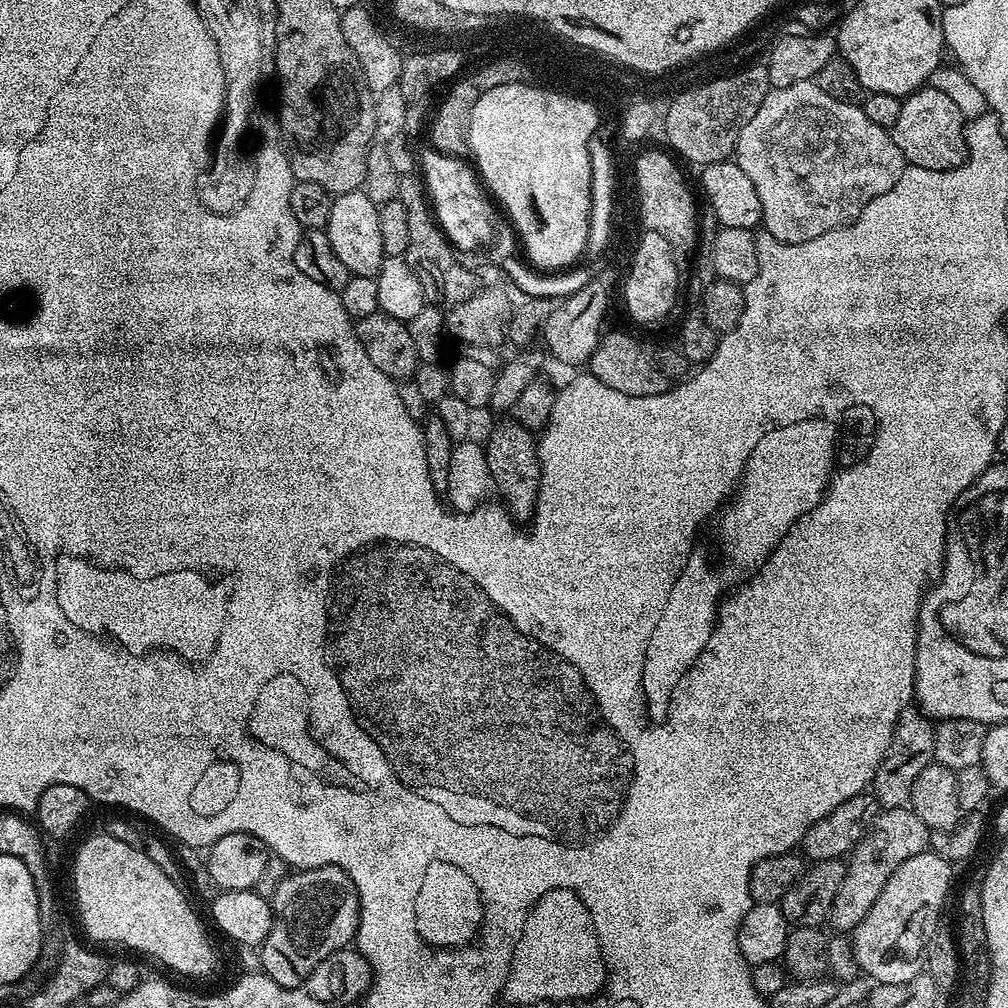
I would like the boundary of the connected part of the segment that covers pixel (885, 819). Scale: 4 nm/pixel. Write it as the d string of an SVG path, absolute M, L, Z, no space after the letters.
M908 806L884 810L877 815L871 832L860 839L846 860L844 885L832 907L830 924L840 934L851 933L852 929L866 918L870 906L878 902L878 894L886 886L886 882L906 862L906 858L914 858L919 852L925 851L930 844L930 829L912 812Z

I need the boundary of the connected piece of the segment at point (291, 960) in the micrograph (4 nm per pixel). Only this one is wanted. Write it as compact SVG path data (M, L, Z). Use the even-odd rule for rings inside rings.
M336 864L293 871L278 886L270 903L272 929L259 945L259 967L283 988L297 988L322 958L330 958L339 948L349 947L360 931L362 909L356 887Z

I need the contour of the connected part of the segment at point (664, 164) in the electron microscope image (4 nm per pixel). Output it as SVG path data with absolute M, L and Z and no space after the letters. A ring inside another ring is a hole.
M667 151L664 152L642 153L636 160L634 178L640 182L644 216L647 216L648 224L652 228L660 229L664 236L668 236L668 239L678 245L680 248L677 256L683 257L685 252L696 252L696 204L692 201L692 192L688 189L683 174L680 173L681 165Z

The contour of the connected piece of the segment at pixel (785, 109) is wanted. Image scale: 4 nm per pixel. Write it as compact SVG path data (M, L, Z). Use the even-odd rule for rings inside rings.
M810 80L794 82L794 86L785 88L772 88L766 94L762 106L758 106L758 114L754 114L754 118L750 118L750 122L746 122L746 126L742 126L742 134L738 134L734 163L742 166L744 173L750 177L754 190L758 190L758 198L762 202L763 231L768 232L775 240L783 244L810 242L814 238L822 238L822 234L830 234L830 230L838 230L842 226L854 222L858 218L858 214L862 214L862 210L866 210L866 206L870 206L870 202L874 202L874 198L878 198L878 194L886 194L886 190L894 187L894 182L898 182L898 178L902 178L906 167L902 150L898 150L889 129L878 126L878 122L870 122L870 118L866 118L860 104L838 102L838 98L830 98L830 94L826 94L826 90L822 90Z

